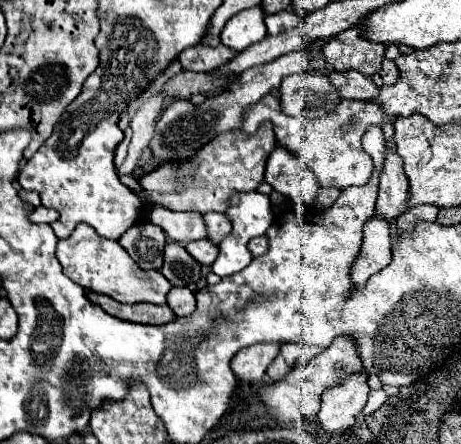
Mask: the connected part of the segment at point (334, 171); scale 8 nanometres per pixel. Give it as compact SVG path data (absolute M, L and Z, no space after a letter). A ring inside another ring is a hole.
M274 94L262 96L256 106L249 106L244 114L240 130L248 136L256 134L262 122L270 122L274 126L278 146L290 150L306 168L310 168L320 186L334 186L334 188L348 188L348 186L364 186L372 176L374 162L362 148L362 136L370 126L384 126L388 118L376 104L362 104L358 100L344 100L338 106L334 116L326 116L324 120L300 120L280 112L278 98Z

